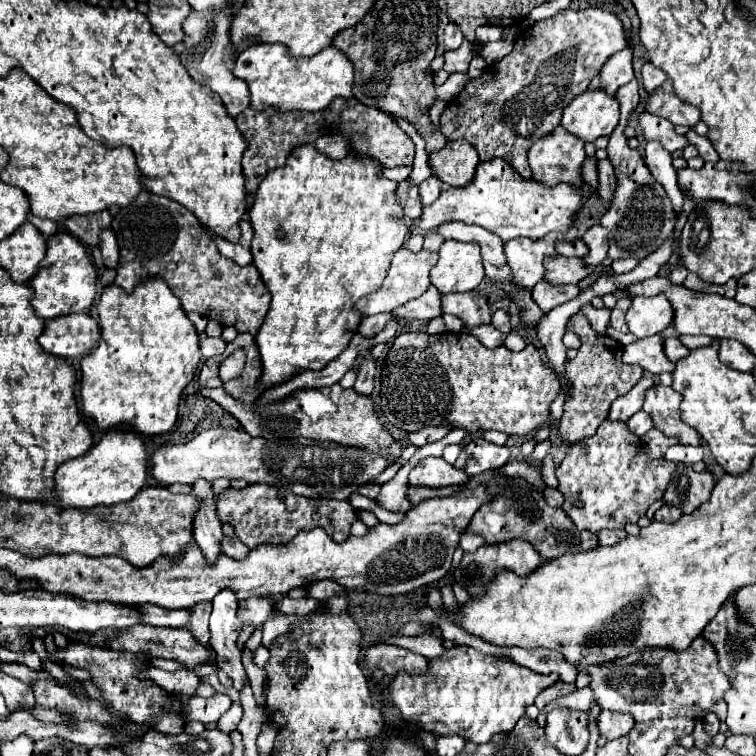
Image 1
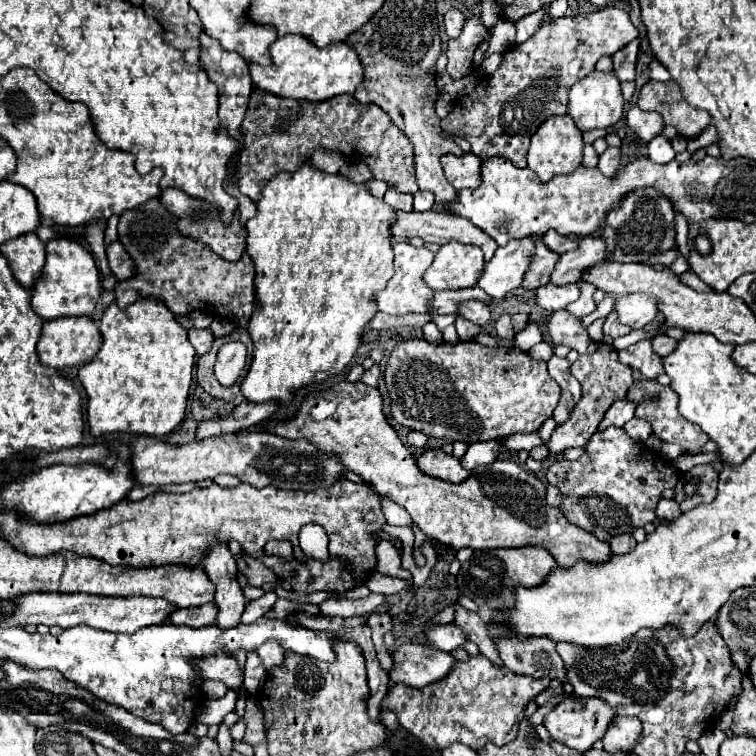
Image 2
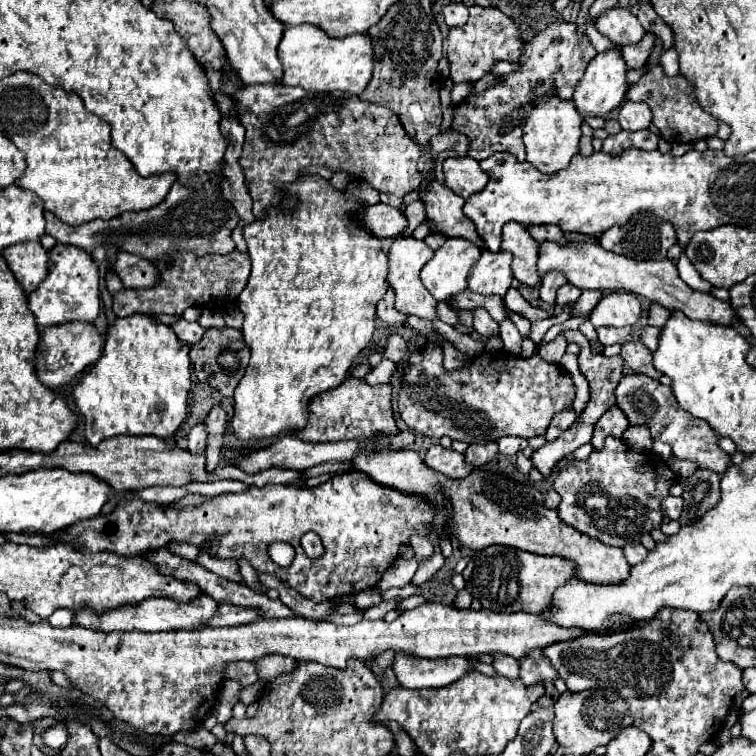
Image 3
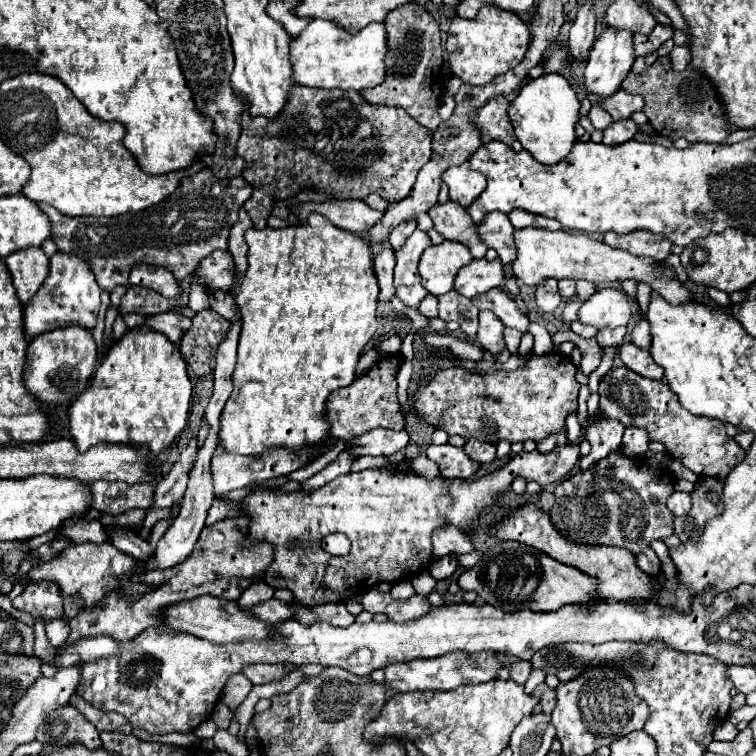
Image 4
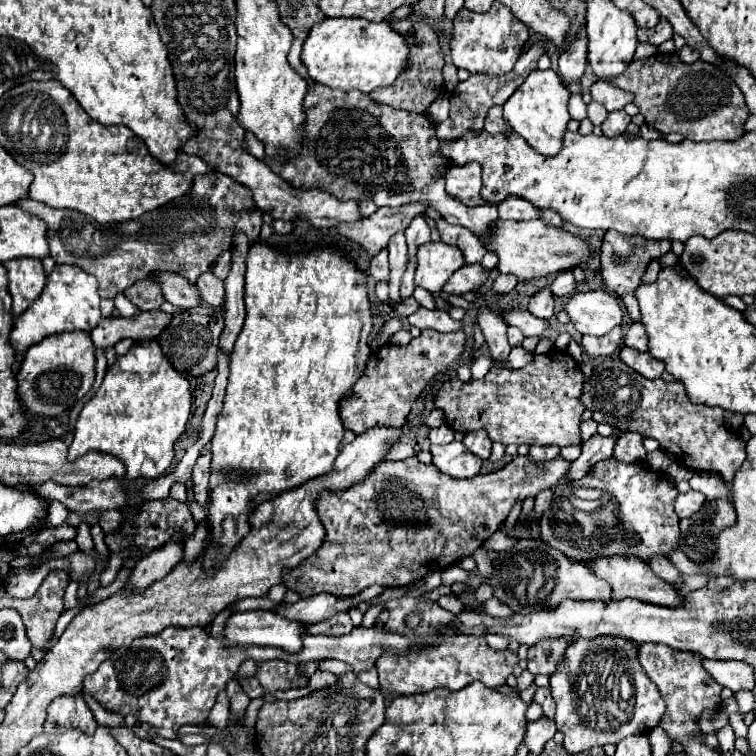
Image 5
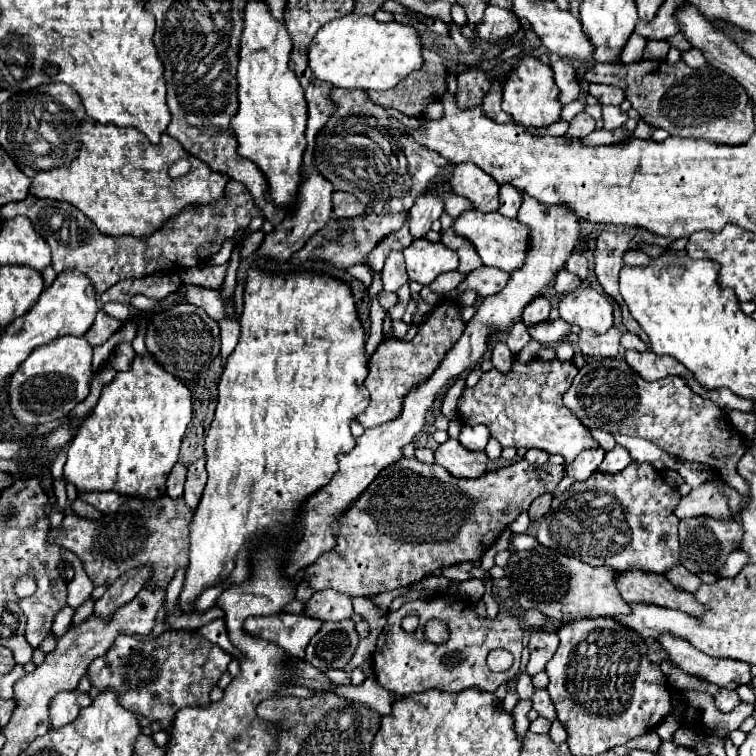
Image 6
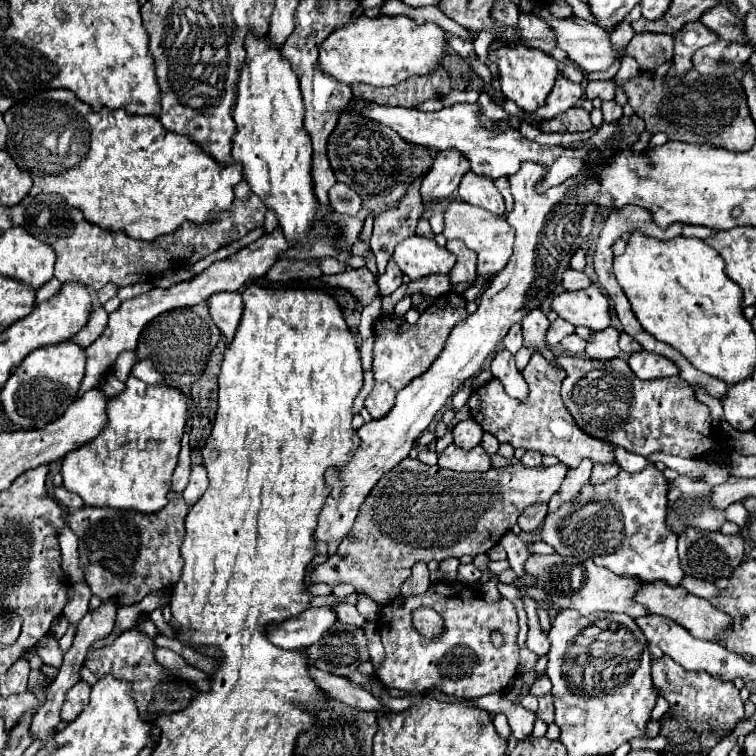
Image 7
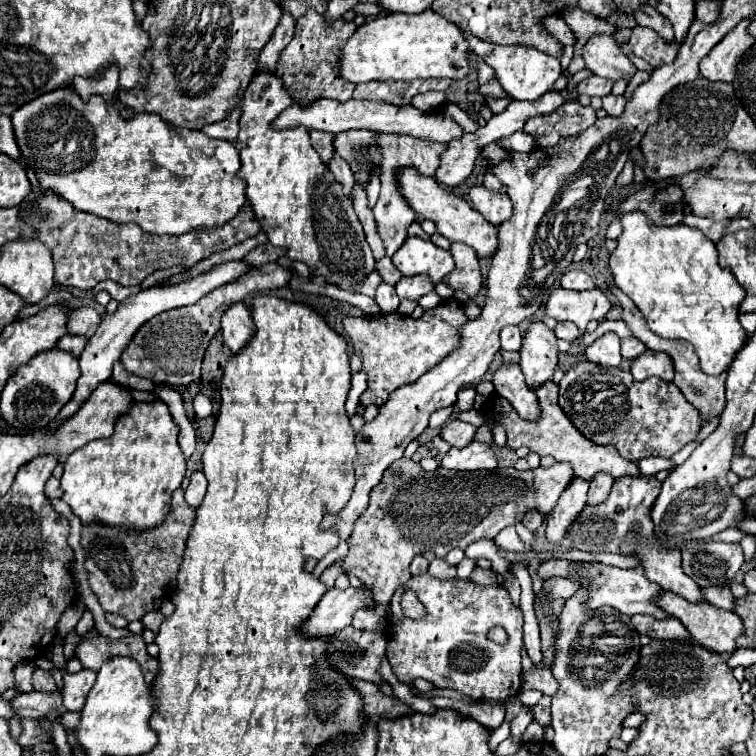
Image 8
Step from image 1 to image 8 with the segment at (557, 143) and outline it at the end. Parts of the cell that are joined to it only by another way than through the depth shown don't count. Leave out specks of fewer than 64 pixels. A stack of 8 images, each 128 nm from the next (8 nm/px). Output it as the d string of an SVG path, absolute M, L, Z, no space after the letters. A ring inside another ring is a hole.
M464 34L464 36L468 36L468 40L470 40L470 42L468 42L468 44L470 44L470 50L472 50L474 54L478 54L490 68L494 68L496 78L498 78L500 86L504 88L504 92L510 94L510 96L516 98L516 100L536 100L536 98L540 98L542 94L550 92L550 90L552 90L552 84L556 82L556 78L558 78L560 72L562 72L560 62L558 62L556 58L552 58L550 54L544 54L544 52L540 52L540 50L536 50L536 48L530 48L530 46L524 46L524 44L500 46L500 44L492 44L492 42L480 42L480 38L472 38L470 34Z

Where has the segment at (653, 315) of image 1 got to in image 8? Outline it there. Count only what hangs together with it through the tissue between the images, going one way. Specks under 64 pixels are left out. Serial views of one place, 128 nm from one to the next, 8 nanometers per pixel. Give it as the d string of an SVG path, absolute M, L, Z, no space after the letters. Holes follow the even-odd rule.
M556 288L546 304L546 316L556 318L558 322L570 320L580 330L586 330L586 324L590 320L602 320L610 310L610 300L598 290L566 290Z

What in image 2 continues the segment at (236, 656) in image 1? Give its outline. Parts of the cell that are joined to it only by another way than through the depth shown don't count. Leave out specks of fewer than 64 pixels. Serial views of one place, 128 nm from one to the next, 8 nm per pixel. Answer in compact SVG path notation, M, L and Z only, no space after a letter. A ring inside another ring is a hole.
M216 546L216 550L212 550L212 554L208 554L208 558L204 560L204 570L216 586L214 602L220 608L216 624L236 626L244 612L246 598L242 594L242 588L238 586L238 568L228 546Z

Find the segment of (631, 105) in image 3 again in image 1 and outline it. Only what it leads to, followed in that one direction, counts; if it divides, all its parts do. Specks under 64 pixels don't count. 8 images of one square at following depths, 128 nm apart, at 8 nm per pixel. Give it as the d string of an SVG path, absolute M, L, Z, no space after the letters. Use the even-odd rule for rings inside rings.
M642 112L638 116L638 124L640 124L646 140L658 140L668 152L676 152L688 144L684 136L678 136L674 132L674 126L666 118Z

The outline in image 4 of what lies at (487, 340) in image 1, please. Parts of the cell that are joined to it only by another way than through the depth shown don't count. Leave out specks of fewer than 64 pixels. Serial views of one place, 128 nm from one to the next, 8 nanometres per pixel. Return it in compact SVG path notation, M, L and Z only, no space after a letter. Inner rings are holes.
M428 294L428 298L424 298L424 300L420 302L420 306L418 306L418 312L422 312L422 314L428 316L428 318L436 316L436 310L438 310L438 300L436 300L436 296L432 296L432 294Z

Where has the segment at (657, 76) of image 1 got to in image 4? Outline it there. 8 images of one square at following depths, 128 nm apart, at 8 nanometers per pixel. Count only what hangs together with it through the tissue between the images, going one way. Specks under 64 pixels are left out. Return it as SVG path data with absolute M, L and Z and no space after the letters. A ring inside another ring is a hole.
M686 44L684 46L674 46L674 50L670 52L670 62L672 62L674 70L678 70L678 72L682 72L690 66L690 58L692 58L692 54L690 54Z

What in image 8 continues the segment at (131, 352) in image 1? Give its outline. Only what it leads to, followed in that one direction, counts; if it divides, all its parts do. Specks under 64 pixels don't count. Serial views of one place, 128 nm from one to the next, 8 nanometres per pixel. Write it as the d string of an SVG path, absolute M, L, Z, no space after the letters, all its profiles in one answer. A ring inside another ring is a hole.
M162 400L134 402L132 410L116 422L110 438L92 440L66 458L60 488L62 500L84 526L102 524L126 532L146 532L164 524L168 502L184 474L186 460L178 446L178 426L166 404Z

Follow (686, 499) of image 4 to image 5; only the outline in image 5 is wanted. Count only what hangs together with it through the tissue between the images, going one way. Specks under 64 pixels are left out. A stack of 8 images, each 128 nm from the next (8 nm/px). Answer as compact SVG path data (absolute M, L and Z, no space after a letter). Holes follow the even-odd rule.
M690 490L686 494L680 494L676 498L676 514L678 518L688 518L692 514L696 514L700 510L700 506L706 502L706 496L702 492L696 492L696 490Z

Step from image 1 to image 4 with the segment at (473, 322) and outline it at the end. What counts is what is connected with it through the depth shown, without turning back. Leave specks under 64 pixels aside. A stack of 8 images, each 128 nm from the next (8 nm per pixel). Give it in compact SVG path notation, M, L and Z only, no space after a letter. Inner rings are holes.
M482 310L480 312L480 326L478 326L476 338L482 344L482 348L488 350L494 356L500 354L506 348L506 342L504 342L504 324L490 310Z

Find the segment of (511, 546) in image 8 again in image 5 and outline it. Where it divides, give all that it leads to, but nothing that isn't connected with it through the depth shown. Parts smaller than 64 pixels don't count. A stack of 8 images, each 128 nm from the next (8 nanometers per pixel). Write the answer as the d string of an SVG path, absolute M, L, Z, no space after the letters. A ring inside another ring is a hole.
M548 638L528 648L528 670L532 674L552 674L568 646L566 638Z

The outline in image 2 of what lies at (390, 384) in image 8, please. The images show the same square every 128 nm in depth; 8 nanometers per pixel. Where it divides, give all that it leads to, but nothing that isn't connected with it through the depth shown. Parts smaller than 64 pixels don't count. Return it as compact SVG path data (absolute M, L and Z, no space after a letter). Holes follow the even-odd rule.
M342 380L324 390L324 398L305 397L296 416L270 422L268 432L290 440L306 438L318 450L340 456L344 468L372 484L380 496L406 508L426 538L436 538L454 550L540 546L550 550L562 568L572 568L578 560L596 564L610 560L612 552L608 542L600 542L594 534L570 524L560 508L548 506L546 486L512 460L496 460L488 466L478 466L470 472L468 480L460 484L424 474L412 450L400 442L398 432L388 424L382 408L384 400L378 388L366 388L364 382Z

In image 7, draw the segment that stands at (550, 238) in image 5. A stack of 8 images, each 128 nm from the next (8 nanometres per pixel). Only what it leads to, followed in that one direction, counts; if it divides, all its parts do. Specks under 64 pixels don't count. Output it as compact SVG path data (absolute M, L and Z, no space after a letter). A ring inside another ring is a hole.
M454 200L444 210L444 232L442 234L448 240L462 240L470 250L474 250L478 254L478 281L462 294L467 302L475 301L480 294L486 276L490 276L492 272L500 272L506 266L506 262L512 254L514 230L508 226L508 222L504 218L488 214L488 210L482 210L478 206L470 206L466 202Z

